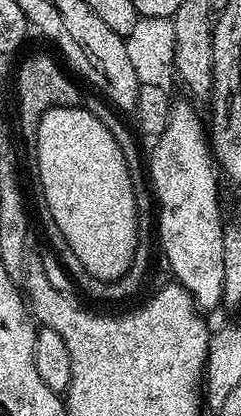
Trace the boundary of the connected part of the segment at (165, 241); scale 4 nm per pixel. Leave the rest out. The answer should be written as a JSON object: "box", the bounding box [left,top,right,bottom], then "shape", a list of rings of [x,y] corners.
{"box":[148,103,224,310],"shape":[[[175,103],[171,107],[168,126],[164,126],[164,134],[160,134],[153,141],[154,149],[150,152],[150,162],[148,158],[148,180],[152,185],[153,195],[156,197],[156,236],[158,240],[159,238],[162,239],[162,252],[166,255],[166,260],[170,263],[171,270],[174,271],[173,279],[188,290],[188,294],[194,299],[194,303],[199,309],[205,310],[205,308],[219,307],[222,304],[222,287],[224,286],[224,234],[222,233],[222,229],[224,227],[224,215],[222,216],[222,208],[218,205],[218,184],[220,188],[220,176],[216,171],[216,161],[208,143],[208,132],[204,127],[203,117],[201,120],[198,117],[197,110],[193,108],[195,105],[193,103],[190,104]]]}

